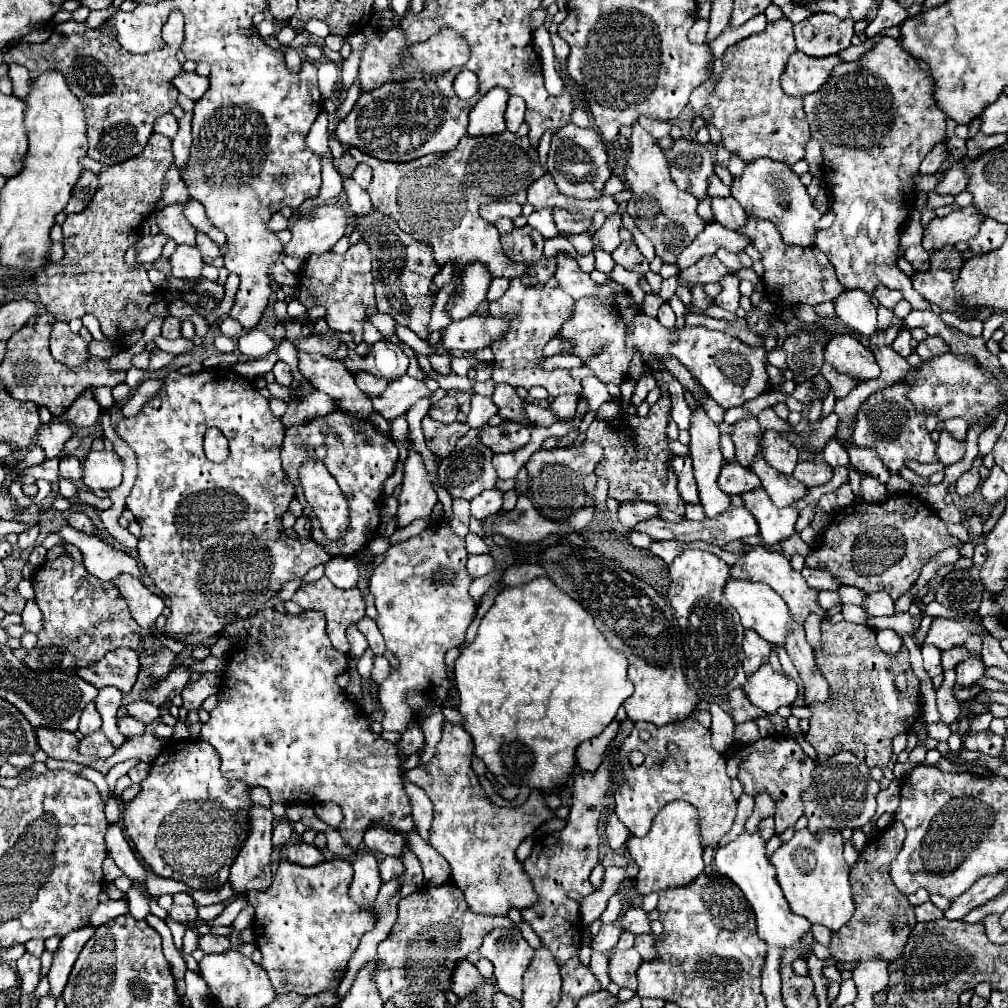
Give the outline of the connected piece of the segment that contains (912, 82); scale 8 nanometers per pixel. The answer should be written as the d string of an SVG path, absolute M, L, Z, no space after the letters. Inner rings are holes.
M883 38L879 44L875 44L875 48L867 50L863 54L861 60L857 62L845 62L845 64L839 64L833 74L829 76L827 84L823 84L821 90L813 92L813 94L807 94L803 96L803 102L805 102L805 114L807 114L807 120L809 120L809 126L811 126L811 134L815 140L823 142L821 148L823 148L823 164L825 164L825 170L831 170L831 172L823 172L825 176L825 184L833 196L833 206L831 210L835 212L835 222L831 228L827 230L819 230L817 236L815 236L815 246L831 260L831 264L835 266L835 272L837 272L837 278L841 280L841 284L845 288L859 288L863 292L867 292L869 296L875 292L875 288L879 284L887 286L887 288L893 288L893 290L899 290L903 294L903 298L913 306L913 310L931 310L931 304L917 292L913 290L911 286L911 280L899 270L897 266L897 250L899 250L899 236L901 236L901 230L909 218L909 212L911 212L911 204L907 204L907 200L913 196L913 176L919 172L919 164L921 160L925 158L925 154L937 144L943 140L945 136L945 112L937 106L937 100L935 100L935 82L933 82L933 76L931 76L931 70L929 66L919 60L919 58L913 58L899 40L895 38Z

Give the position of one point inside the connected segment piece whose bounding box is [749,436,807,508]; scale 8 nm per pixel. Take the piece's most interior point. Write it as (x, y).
(783, 490)

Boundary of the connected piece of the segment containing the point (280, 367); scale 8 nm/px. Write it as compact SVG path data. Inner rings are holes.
M277 362L275 368L273 368L273 374L275 374L275 380L281 384L281 386L291 386L293 382L293 374L291 374L291 368L285 364L285 362Z

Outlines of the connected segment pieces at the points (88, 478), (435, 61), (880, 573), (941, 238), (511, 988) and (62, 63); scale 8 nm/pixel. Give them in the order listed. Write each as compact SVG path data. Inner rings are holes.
M115 450L89 452L83 464L83 482L89 490L111 490L121 484L123 458Z
M393 26L391 30L365 30L365 50L359 64L359 82L361 92L371 92L379 88L385 82L403 80L407 76L413 76L417 72L421 74L443 74L455 66L463 66L469 60L469 46L463 38L459 38L455 32L439 32L431 36L425 42L417 42L407 46L405 42L405 30L401 26Z
M897 494L881 504L855 502L843 508L821 536L821 544L811 548L805 564L831 572L843 586L857 586L867 594L885 590L897 600L919 578L925 550L939 552L947 546L959 546L959 540L949 536L943 520L917 496Z
M975 204L955 210L943 218L933 218L923 234L923 248L931 252L931 250L939 250L947 244L967 242L973 236L977 236L981 220L983 220L983 216L981 216L979 208L975 208Z
M511 926L511 928L491 930L485 936L479 954L493 962L497 988L513 998L521 998L523 972L527 970L533 958L533 948L521 936L519 928Z
M173 12L162 28L165 42L163 50L149 54L131 54L119 46L109 28L99 26L91 30L85 28L85 24L67 20L57 24L49 40L41 46L23 42L15 48L9 48L5 52L5 62L27 66L31 72L31 80L45 70L63 72L71 90L81 98L85 106L89 158L105 166L113 166L143 152L147 140L153 134L153 122L157 120L157 116L169 114L175 106L179 106L179 92L173 86L173 78L181 74L177 52L184 35L184 17L180 12ZM123 60L127 60L125 66Z

